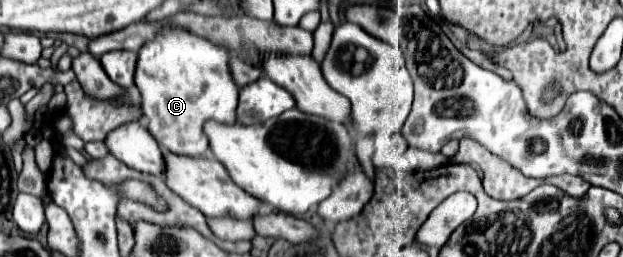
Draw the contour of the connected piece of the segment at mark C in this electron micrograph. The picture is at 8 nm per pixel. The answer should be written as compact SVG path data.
M168 26L152 42L144 44L138 52L138 64L134 82L142 96L142 114L148 118L148 130L156 138L162 150L184 156L206 156L208 138L202 132L206 120L218 122L236 122L236 104L238 104L238 86L234 84L228 68L230 54L222 46L214 46L206 38L194 36L182 28Z

